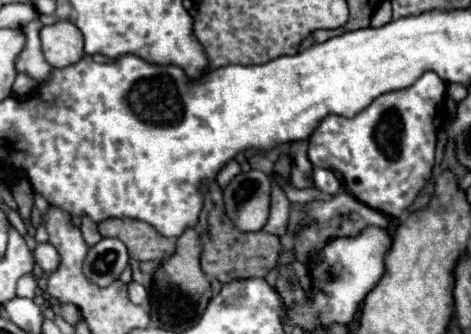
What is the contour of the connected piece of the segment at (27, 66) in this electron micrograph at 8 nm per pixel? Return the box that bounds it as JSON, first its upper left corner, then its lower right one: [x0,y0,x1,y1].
[16,17,52,83]

